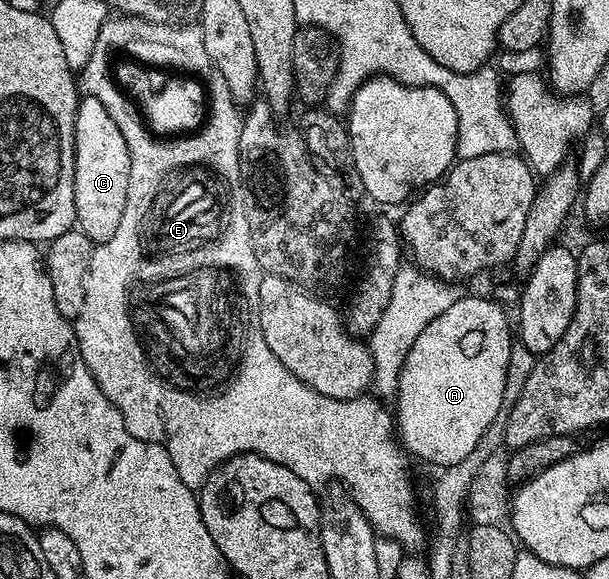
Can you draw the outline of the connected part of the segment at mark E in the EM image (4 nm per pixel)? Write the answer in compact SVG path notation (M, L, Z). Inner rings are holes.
M128 16L106 17L103 28L99 32L99 40L95 40L95 52L91 52L91 60L87 60L85 67L79 71L79 90L82 95L97 98L99 104L103 104L103 108L107 108L111 120L115 120L115 124L119 124L119 132L123 132L123 140L127 140L127 152L131 156L131 176L129 177L127 198L133 198L133 202L127 202L123 208L123 216L119 219L119 228L115 228L115 236L111 236L111 240L94 245L91 268L87 272L87 296L83 300L83 312L79 312L79 316L73 322L73 330L77 334L77 350L81 353L81 359L87 364L91 376L95 376L103 396L107 396L107 400L111 400L111 404L115 404L115 408L119 408L127 432L131 432L131 436L144 442L161 443L171 456L171 464L175 464L175 472L179 476L179 480L183 480L183 484L190 486L194 492L200 491L213 470L223 465L228 458L234 458L236 454L261 454L275 464L283 464L287 468L291 468L291 472L295 472L295 476L299 476L299 480L303 480L308 486L314 488L321 488L326 484L340 484L349 491L349 497L353 499L353 503L360 508L363 516L367 518L374 531L382 539L384 539L383 537L390 538L391 541L406 546L409 549L406 551L417 552L421 545L426 545L427 538L425 540L425 534L421 531L421 522L417 519L417 510L413 507L413 482L409 479L410 459L395 437L394 415L390 411L388 414L385 411L386 403L376 397L332 398L331 396L323 396L319 392L307 388L307 384L303 384L294 374L287 372L287 368L283 368L283 364L279 364L279 356L275 356L275 352L271 352L271 348L267 348L267 340L263 336L263 328L259 320L259 287L265 273L259 260L255 260L255 252L251 248L251 238L237 240L237 244L231 244L227 240L227 244L223 244L221 248L215 248L217 244L213 244L219 238L223 238L227 216L235 210L245 212L245 200L239 176L239 132L241 131L243 114L238 103L233 101L231 88L227 88L227 80L223 80L219 68L215 68L211 56L207 56L207 48L203 48L200 29L194 28L192 25L155 24L154 22L145 22L142 18ZM110 44L130 50L130 53L137 54L137 58L149 58L149 62L173 62L173 66L189 66L189 72L201 70L201 74L205 74L205 78L209 78L209 86L213 86L213 106L200 132L193 134L193 142L178 141L177 146L157 146L157 142L149 142L149 138L141 138L141 126L137 126L137 118L134 117L133 110L124 105L122 98L118 97L117 91L109 85L109 79L105 75L105 62L108 58ZM207 246L211 246L209 248L211 258L201 258L203 252L191 254L191 252L203 250Z

